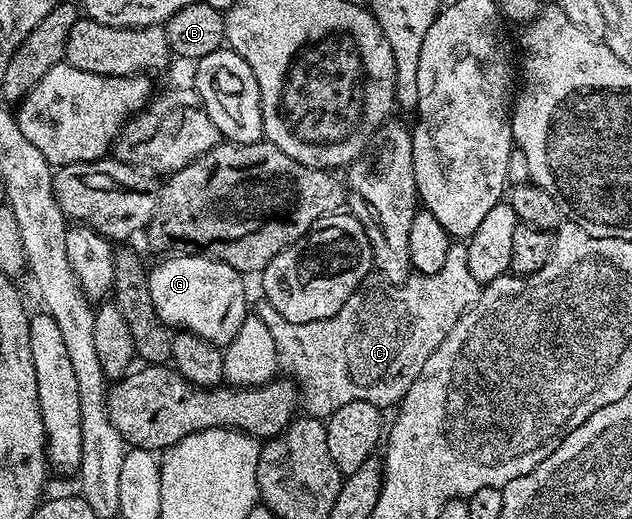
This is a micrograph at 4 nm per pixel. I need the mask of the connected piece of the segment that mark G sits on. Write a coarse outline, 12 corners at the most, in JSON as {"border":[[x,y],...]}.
{"border":[[205,254],[148,272],[169,328],[223,348],[250,317],[245,275]]}

